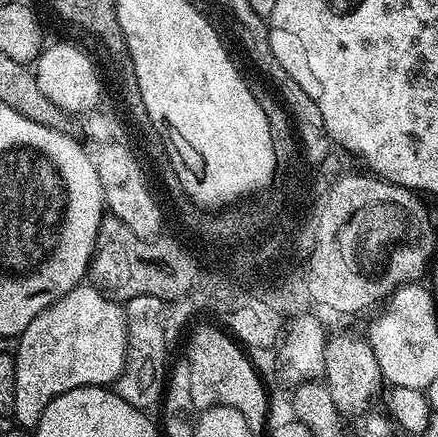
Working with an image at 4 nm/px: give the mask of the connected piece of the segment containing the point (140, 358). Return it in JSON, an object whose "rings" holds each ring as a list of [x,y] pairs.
{"rings":[[[138,295],[127,302],[126,316],[128,318],[128,363],[124,366],[122,375],[114,383],[114,391],[130,407],[152,411],[161,404],[166,384],[166,365],[164,356],[168,353],[169,334],[163,327],[163,303],[161,298]]]}

